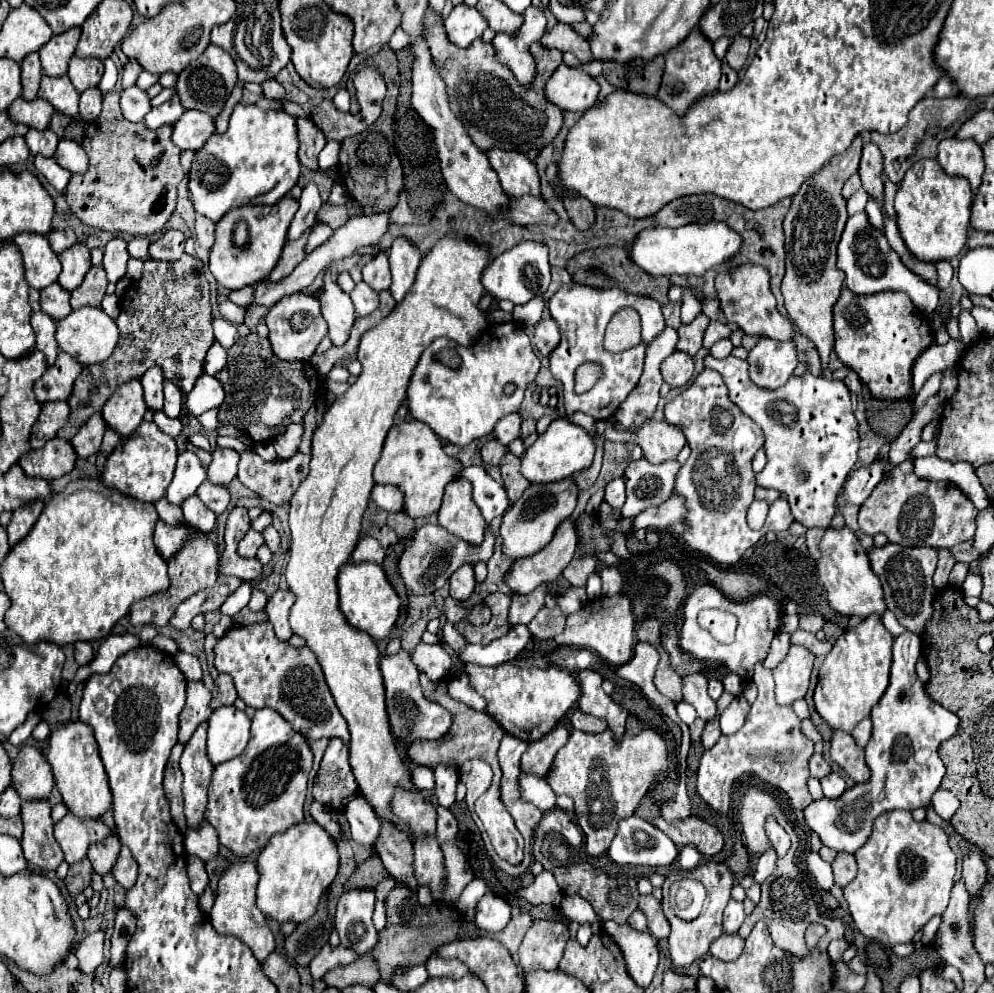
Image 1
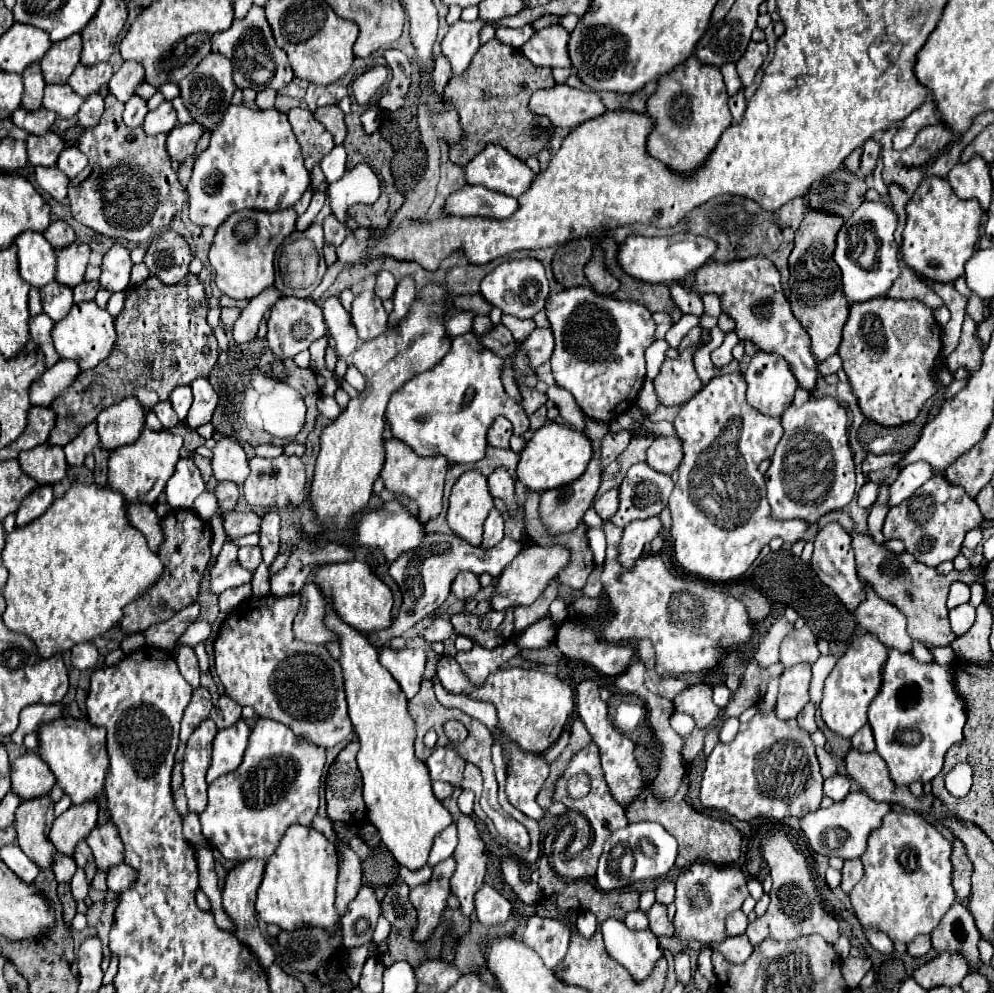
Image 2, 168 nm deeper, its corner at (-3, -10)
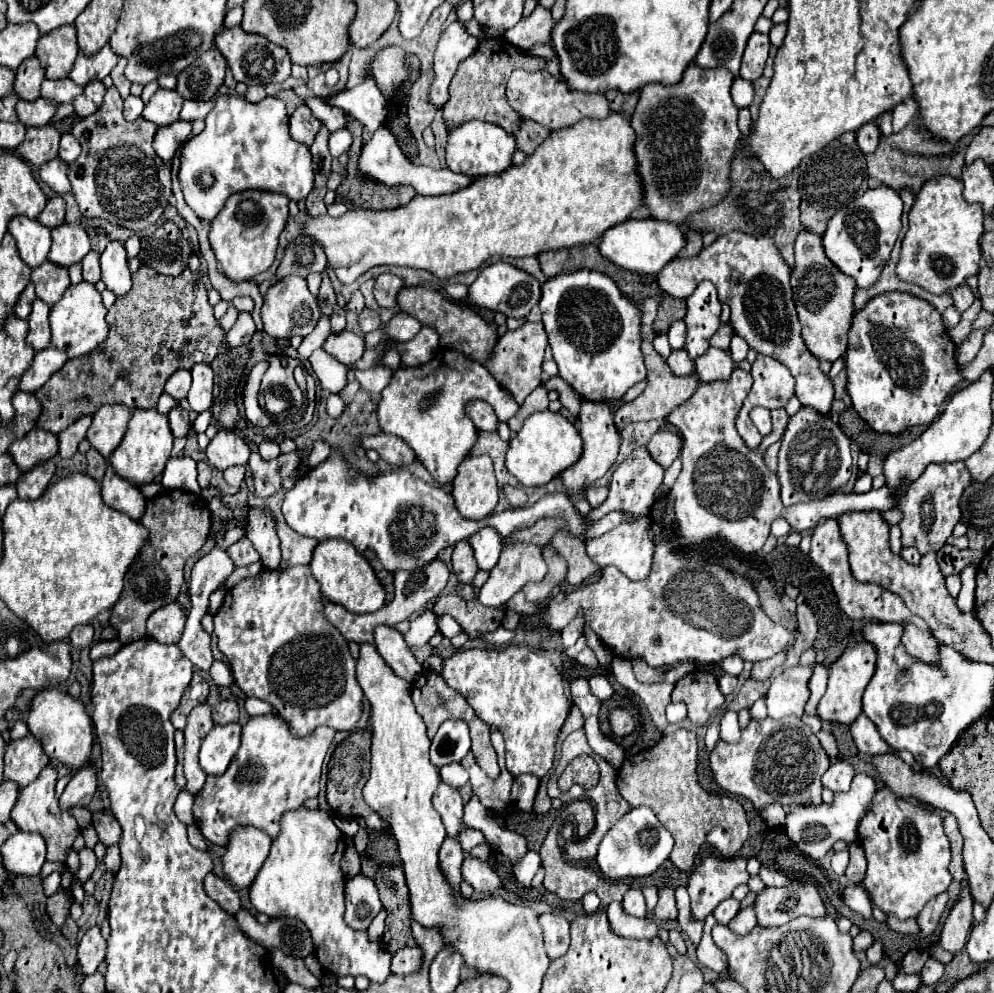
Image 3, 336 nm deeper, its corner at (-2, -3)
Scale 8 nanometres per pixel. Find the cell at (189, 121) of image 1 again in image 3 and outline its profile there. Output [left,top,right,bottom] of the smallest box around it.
[154,120,192,162]

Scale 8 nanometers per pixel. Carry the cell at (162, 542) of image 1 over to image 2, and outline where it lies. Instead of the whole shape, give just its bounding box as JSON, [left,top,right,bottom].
[127,503,163,553]

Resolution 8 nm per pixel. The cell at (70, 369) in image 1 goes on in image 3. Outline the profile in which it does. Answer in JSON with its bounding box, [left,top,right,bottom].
[18,346,68,394]

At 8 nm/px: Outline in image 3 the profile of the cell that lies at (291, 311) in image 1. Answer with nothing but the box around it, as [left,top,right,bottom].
[262,276,320,338]

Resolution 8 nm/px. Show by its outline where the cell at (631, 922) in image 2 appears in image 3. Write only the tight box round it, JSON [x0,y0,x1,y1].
[622,888,648,918]

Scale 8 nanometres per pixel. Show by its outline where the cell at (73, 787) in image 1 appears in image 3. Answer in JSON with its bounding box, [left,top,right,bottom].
[26,688,92,770]

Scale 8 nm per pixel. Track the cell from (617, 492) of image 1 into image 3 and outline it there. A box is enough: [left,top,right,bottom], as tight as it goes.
[586,486,608,508]

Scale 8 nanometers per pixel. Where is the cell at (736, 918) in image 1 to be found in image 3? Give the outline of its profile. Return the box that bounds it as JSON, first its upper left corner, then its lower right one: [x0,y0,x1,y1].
[712,898,740,924]

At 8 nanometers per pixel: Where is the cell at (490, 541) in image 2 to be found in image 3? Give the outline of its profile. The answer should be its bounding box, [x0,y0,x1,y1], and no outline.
[470,528,502,570]

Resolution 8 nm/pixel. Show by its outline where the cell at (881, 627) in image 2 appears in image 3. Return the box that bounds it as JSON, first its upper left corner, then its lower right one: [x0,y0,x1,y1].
[902,624,940,664]

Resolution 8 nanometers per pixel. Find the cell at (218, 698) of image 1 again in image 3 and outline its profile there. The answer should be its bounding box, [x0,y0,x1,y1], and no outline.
[212,700,238,726]

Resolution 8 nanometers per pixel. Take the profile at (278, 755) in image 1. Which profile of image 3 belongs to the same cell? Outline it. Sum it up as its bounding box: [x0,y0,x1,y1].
[194,714,334,846]

